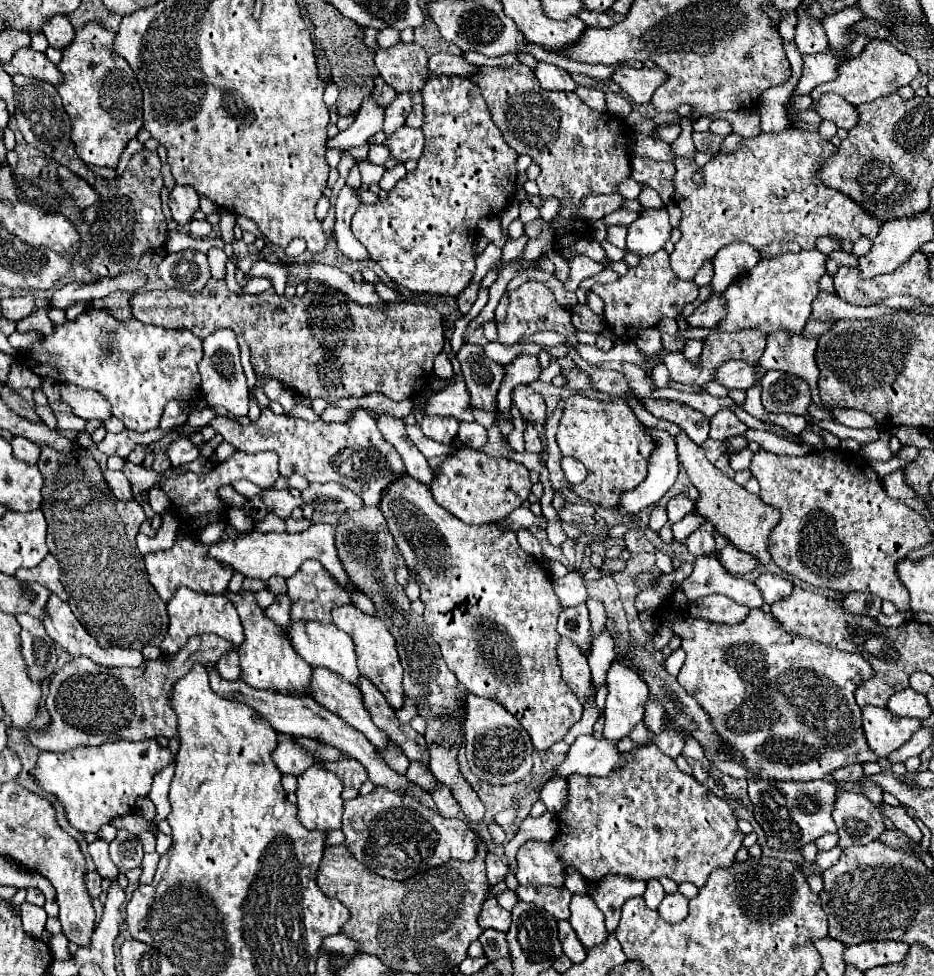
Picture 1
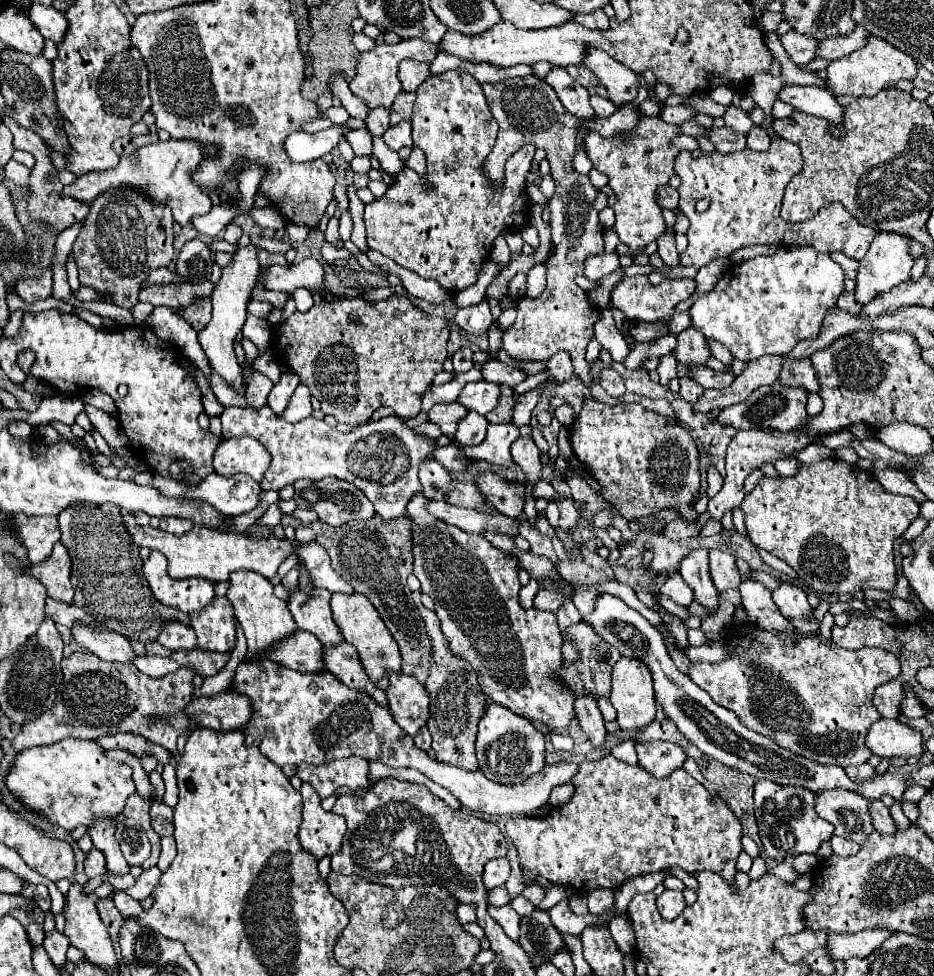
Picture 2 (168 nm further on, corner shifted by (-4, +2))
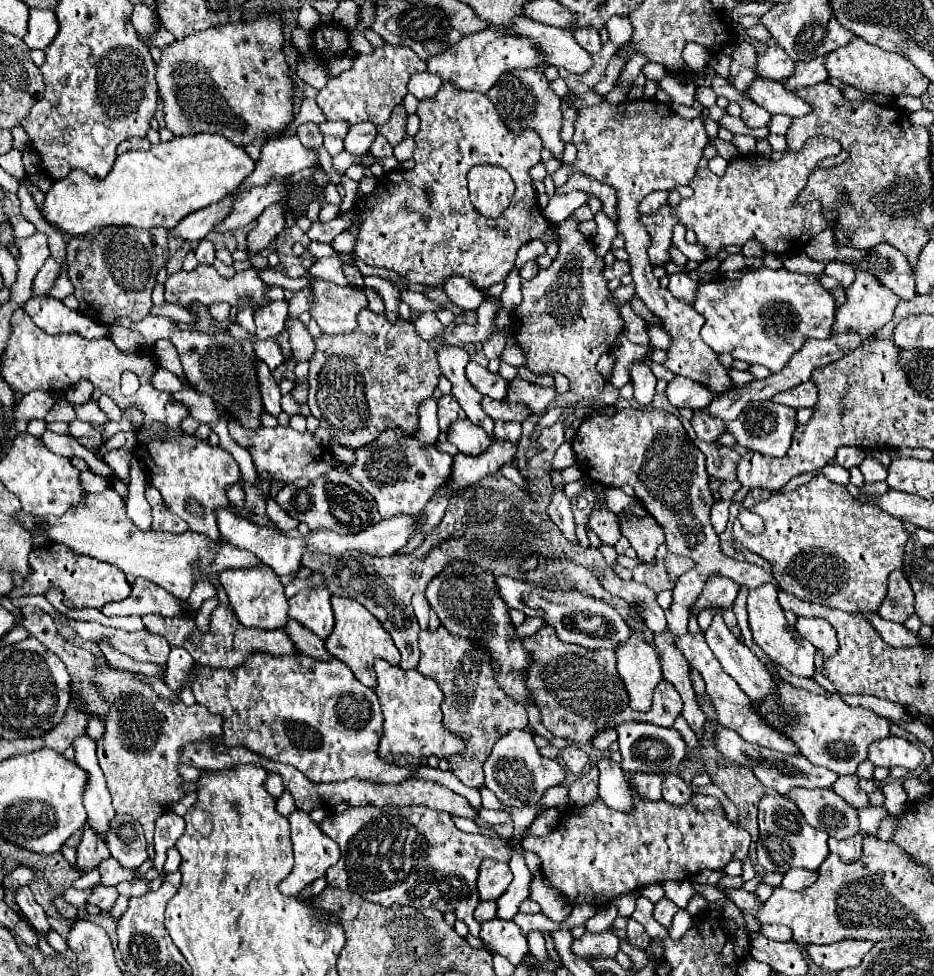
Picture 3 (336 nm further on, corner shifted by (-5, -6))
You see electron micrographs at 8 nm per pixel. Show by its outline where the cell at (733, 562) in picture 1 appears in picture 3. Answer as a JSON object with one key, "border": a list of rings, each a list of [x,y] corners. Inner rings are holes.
{"border":[[[713,573],[709,575],[699,599],[693,603],[693,615],[697,615],[701,609],[707,609],[707,607],[729,609],[733,607],[737,595],[739,595],[739,585],[733,579]]]}

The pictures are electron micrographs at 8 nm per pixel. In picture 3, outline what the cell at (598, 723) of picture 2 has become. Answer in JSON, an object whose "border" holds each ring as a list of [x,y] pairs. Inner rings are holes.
{"border":[[[609,757],[597,759],[599,769],[599,797],[605,801],[607,807],[617,811],[631,811],[633,797],[627,787],[627,779],[623,769]]]}

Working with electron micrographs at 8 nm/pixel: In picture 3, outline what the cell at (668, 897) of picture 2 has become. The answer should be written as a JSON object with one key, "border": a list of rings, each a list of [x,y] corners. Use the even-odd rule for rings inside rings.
{"border":[[[663,897],[661,901],[657,901],[655,903],[655,909],[653,909],[653,917],[663,925],[663,927],[671,927],[671,921],[673,921],[673,915],[679,911],[679,907],[671,901],[671,899],[667,899],[667,897]]]}

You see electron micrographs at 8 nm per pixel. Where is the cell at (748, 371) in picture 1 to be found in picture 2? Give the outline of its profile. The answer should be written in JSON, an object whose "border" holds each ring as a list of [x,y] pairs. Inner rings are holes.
{"border":[[[694,367],[688,371],[688,377],[698,385],[702,385],[704,389],[726,389],[734,381],[734,375],[730,371],[716,373],[710,367]]]}

